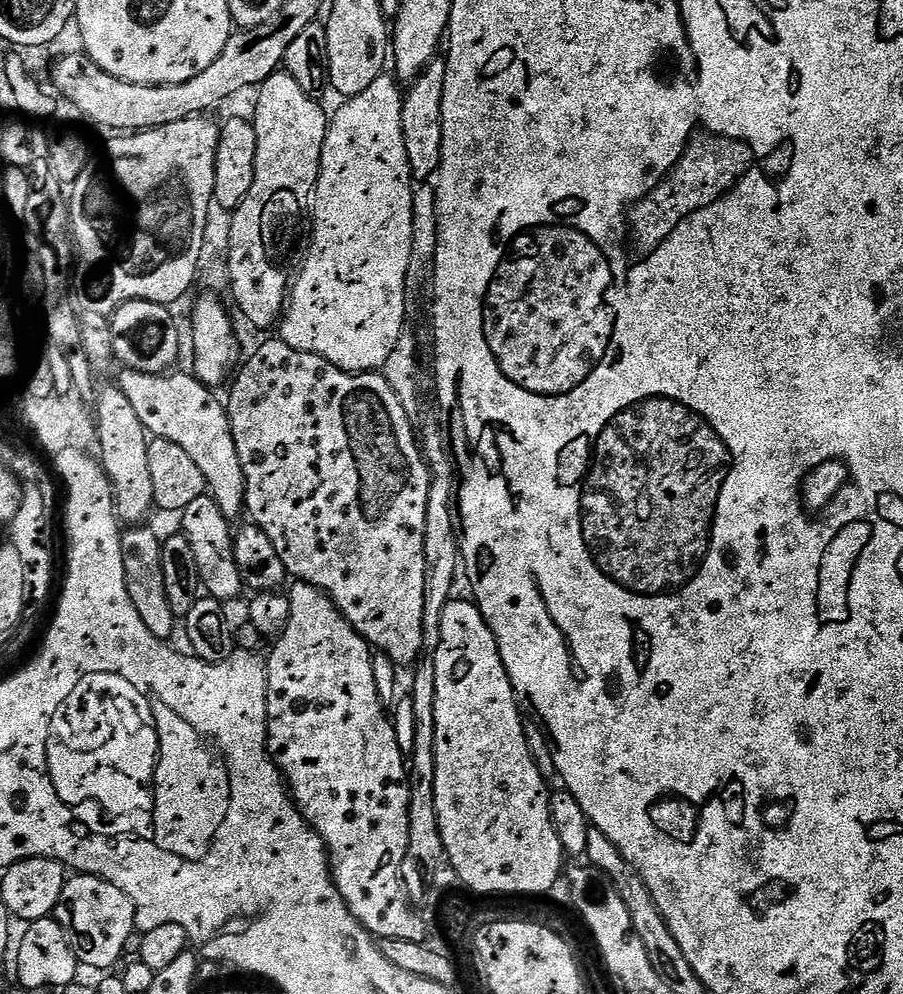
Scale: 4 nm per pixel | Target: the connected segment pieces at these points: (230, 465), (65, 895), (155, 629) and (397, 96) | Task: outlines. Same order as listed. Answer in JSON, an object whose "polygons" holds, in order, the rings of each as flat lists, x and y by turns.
{"polygons":[[[131,370,121,371,120,380,118,380,118,386,122,390,122,394,126,394,126,398,130,401,130,406,134,406,134,410,138,414,138,419,142,421,142,426,147,428,149,433,157,440,165,440,166,442,174,442,177,446,182,446,182,450,186,450,186,454,190,454,190,459,198,465,198,470,202,470,202,478,204,479,207,491,216,500,217,506,222,510,222,514,229,522,236,522,239,518,240,512,242,516,242,509,245,507,244,503,244,471,242,470,242,462,238,458,238,446,234,442,234,434,232,433,232,427,230,426,230,418,228,417,228,410,223,399,220,400,215,396,213,389,209,385,203,384,201,380,194,374,188,376,181,370,172,370,167,374,161,374,155,376,154,374,142,374,141,372,133,372]],[[73,875,64,884,54,918,68,935,77,961,88,968,115,969,112,967,119,962,124,947,131,942,132,932,137,931,134,902,130,902,130,898,122,894,118,886,97,876]],[[132,526,122,535,122,566,126,570,126,586,130,594,130,602,134,602,134,610,146,622,146,630,160,640,171,641,176,632,178,617,172,612,170,598,166,598,166,578,162,570,161,537,156,537,148,526]],[[385,74,374,78,374,82,362,94,349,96,344,104,335,113,331,113,328,121,328,133,326,142,322,146,322,162,320,163,320,177,316,183,314,193,314,215,310,220,310,240,312,236,312,249,304,260,304,269,300,277,295,277,290,288,290,295,286,301,286,311,279,325,279,339,284,340,294,350,302,350,310,354,318,354,318,358,326,358,334,366,338,366,344,372,374,372,383,369,384,363,394,354,394,346,398,346,400,337,405,335,404,315,408,312,408,267,410,266,410,254,414,246,414,177,410,170,410,158,406,158,406,138,402,130,402,110,404,109,405,93,400,92,401,85,395,75]]]}

